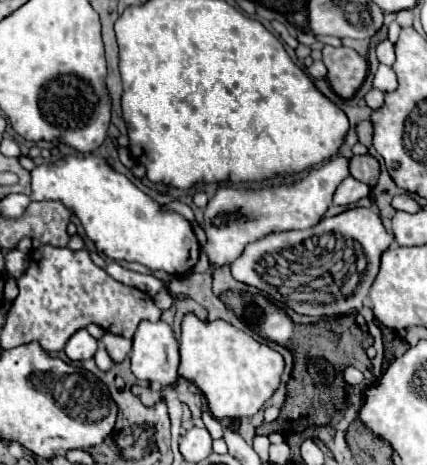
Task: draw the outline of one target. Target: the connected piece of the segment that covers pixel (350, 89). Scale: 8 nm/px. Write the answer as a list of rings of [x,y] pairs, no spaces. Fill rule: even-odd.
[[[326,45],[322,53],[324,53],[324,65],[328,67],[328,81],[332,89],[340,97],[350,99],[366,79],[368,61],[348,47]]]

